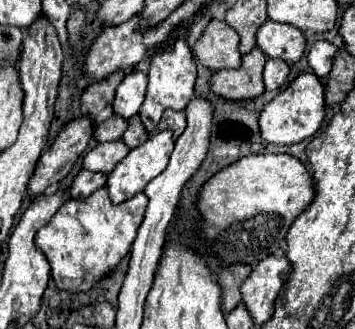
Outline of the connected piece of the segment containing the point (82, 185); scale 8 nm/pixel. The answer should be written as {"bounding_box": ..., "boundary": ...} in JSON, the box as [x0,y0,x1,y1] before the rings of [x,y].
{"bounding_box":[34,170,148,292],"boundary":[[[80,170],[78,176],[72,180],[72,186],[68,188],[70,198],[80,198],[80,200],[66,200],[52,216],[52,220],[36,232],[34,244],[46,256],[50,264],[50,276],[60,290],[70,290],[70,292],[90,290],[128,254],[136,230],[144,218],[144,208],[148,200],[142,192],[128,198],[122,204],[112,204],[108,200],[108,192],[104,192],[102,188],[104,180],[106,174]]]}

